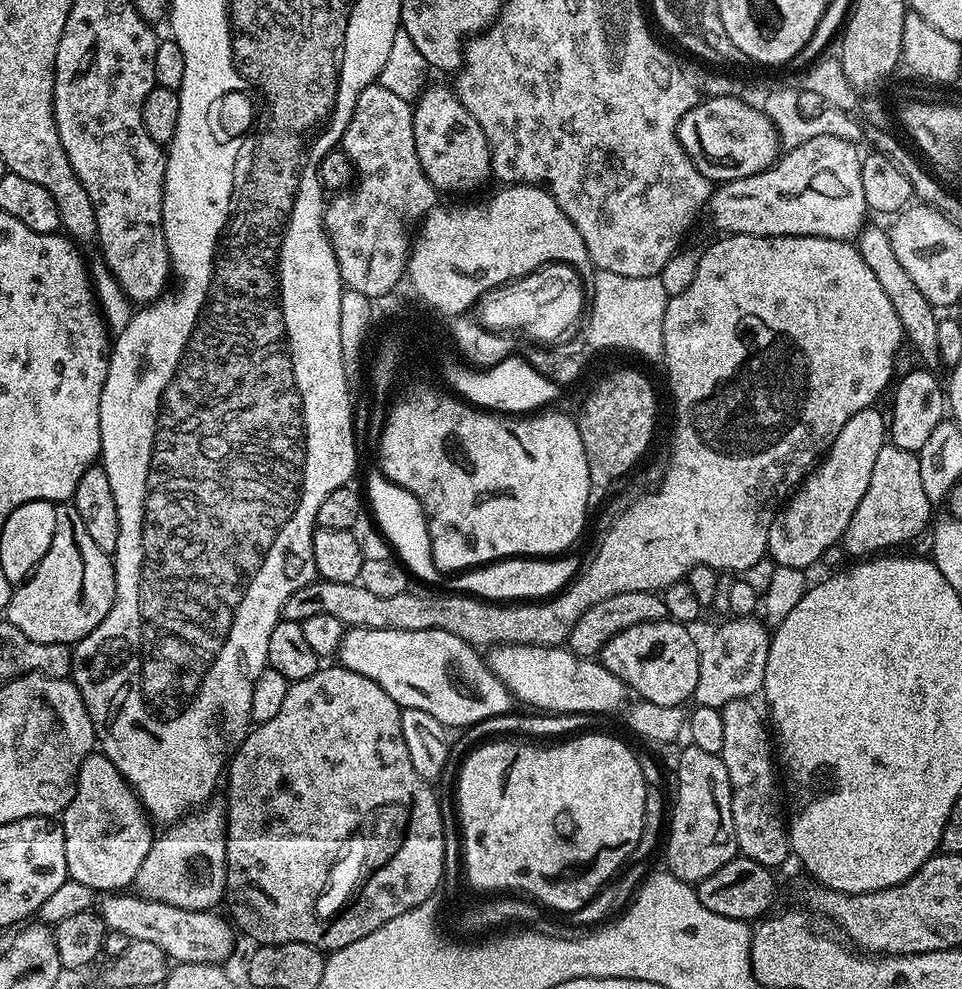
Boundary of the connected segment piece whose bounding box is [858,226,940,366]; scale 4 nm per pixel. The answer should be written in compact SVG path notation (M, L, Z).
M865 227L858 237L858 247L862 258L866 258L866 266L870 266L870 270L874 270L874 278L878 278L882 290L886 290L886 298L890 298L891 304L894 305L894 310L898 313L898 318L904 327L907 343L909 345L912 343L913 350L928 363L925 365L939 365L937 309L926 298L926 294L922 294L922 290L918 290L914 278L910 278L910 274L906 274L902 262L898 262L888 232L885 229Z

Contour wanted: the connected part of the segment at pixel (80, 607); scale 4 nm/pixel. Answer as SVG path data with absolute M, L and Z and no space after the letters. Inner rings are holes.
M70 502L56 504L54 522L56 525L50 550L46 550L42 562L38 562L27 580L13 587L6 618L11 624L18 626L18 630L22 630L26 638L34 638L34 642L75 646L104 621L106 614L110 614L116 601L116 566L113 557L98 550L97 544L90 539L78 510Z

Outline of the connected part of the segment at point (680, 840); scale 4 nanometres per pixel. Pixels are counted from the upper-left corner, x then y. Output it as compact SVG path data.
M688 746L680 752L680 761L674 769L676 776L676 805L670 808L670 823L666 828L666 844L668 840L667 871L672 872L679 880L693 886L701 880L710 878L718 866L730 862L738 855L736 835L734 834L734 810L732 809L732 787L730 774L726 774L726 766L720 755L706 754L706 750Z

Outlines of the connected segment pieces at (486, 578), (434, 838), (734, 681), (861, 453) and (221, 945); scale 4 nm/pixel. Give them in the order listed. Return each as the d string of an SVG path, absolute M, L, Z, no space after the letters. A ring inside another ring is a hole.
M572 556L558 557L504 557L489 564L478 566L453 575L449 580L451 591L475 596L489 602L505 603L517 600L540 600L562 592L581 571L582 562Z
M321 666L317 672L310 674L310 678L302 678L289 683L286 690L286 699L282 702L282 710L278 710L278 714L274 714L274 718L270 718L270 722L262 722L256 724L249 731L248 736L240 744L240 749L232 755L232 759L228 761L226 769L226 784L228 780L228 800L226 799L226 811L228 814L228 833L226 834L226 886L224 892L224 900L228 908L232 911L231 919L234 921L235 927L240 928L249 936L250 939L256 940L257 945L262 944L285 944L286 942L306 942L310 946L323 950L325 953L331 954L342 946L350 946L350 942L358 942L358 938L366 938L366 934L370 934L374 930L378 930L378 926L382 926L386 922L390 922L390 918L398 918L398 914L406 914L406 910L414 910L414 906L419 904L427 904L433 899L432 895L437 894L441 887L444 868L444 832L442 814L439 810L439 802L437 793L434 791L433 785L427 780L423 780L418 774L418 770L414 770L414 762L410 762L410 750L406 750L406 738L402 738L402 722L400 721L400 713L402 709L396 705L394 698L390 698L390 694L386 694L386 690L382 690L382 686L378 686L378 682L370 682L370 678L362 678L362 674L354 674L354 670L346 670L339 666ZM342 883L347 888L366 888L360 904L352 906L350 910L346 910L340 918L336 918L338 922L330 922L326 914L322 914L318 910L318 900L322 896L322 892L326 892L324 888L333 888L334 885ZM322 924L328 924L328 928L324 930Z
M736 616L726 621L715 625L713 633L708 636L706 626L700 626L700 619L685 625L687 633L698 634L700 640L698 686L694 697L698 706L721 709L731 701L757 697L764 689L771 640L769 627L754 616Z
M879 407L863 408L854 414L854 418L846 421L846 426L838 430L838 438L828 447L816 467L804 477L802 483L791 493L790 499L777 512L770 526L767 555L779 566L811 569L811 564L820 564L826 550L830 546L841 543L846 526L850 526L850 518L854 518L854 510L858 510L858 502L862 502L862 494L866 494L866 486L870 486L870 474L874 470L874 462L878 459L878 450L886 443L890 428L886 416L879 412Z
M104 894L98 900L98 915L108 932L117 932L130 942L154 942L173 961L182 964L219 964L232 952L234 928L215 911L178 909L166 902L147 900L139 894Z

